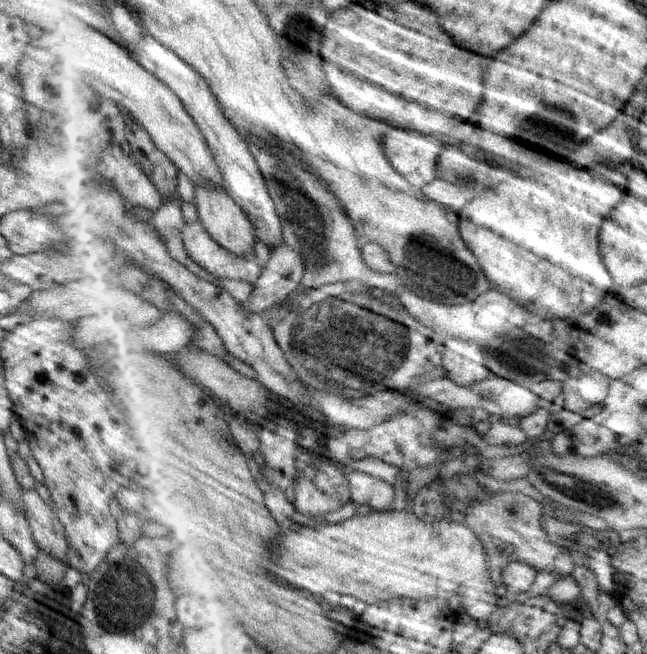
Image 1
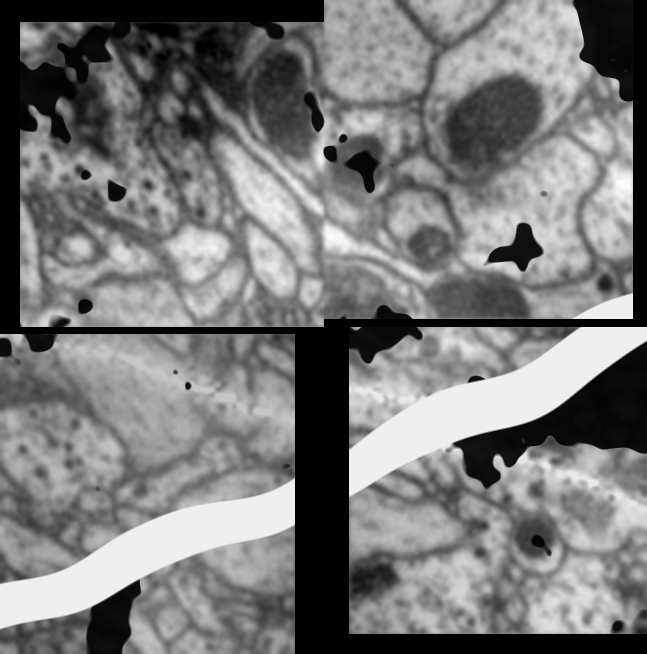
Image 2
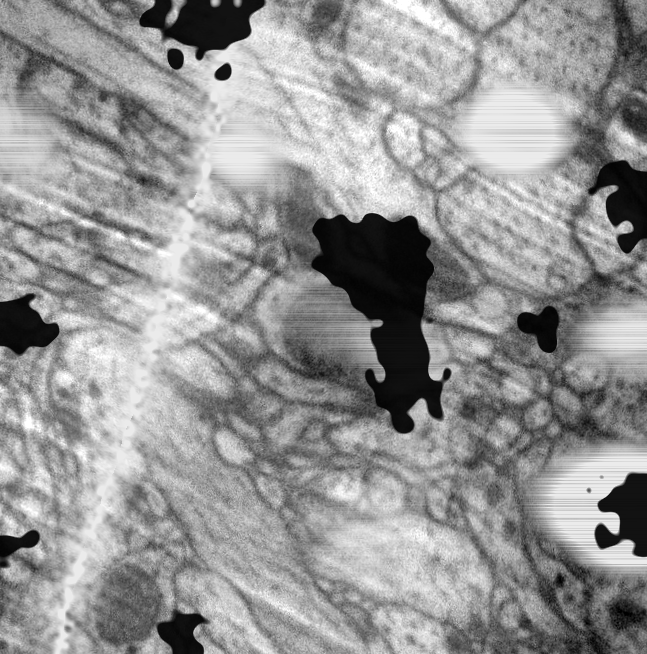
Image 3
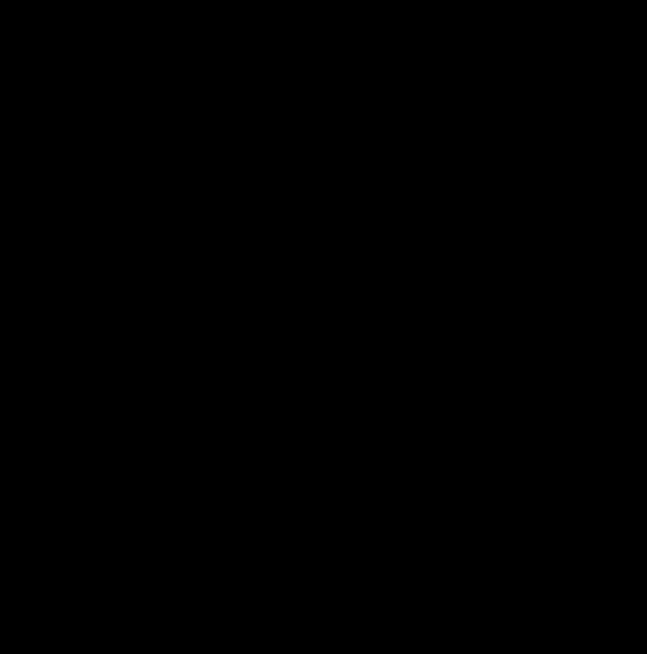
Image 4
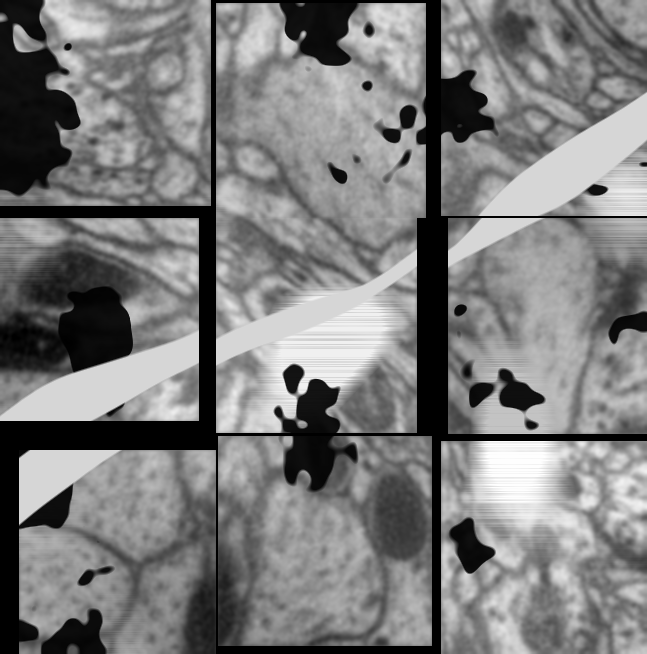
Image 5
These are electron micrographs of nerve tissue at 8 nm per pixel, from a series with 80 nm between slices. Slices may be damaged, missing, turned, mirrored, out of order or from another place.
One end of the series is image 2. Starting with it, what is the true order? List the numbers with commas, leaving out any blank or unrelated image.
2, 5, 1, 3

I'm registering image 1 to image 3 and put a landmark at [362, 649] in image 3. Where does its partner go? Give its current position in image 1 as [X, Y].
[357, 653]

